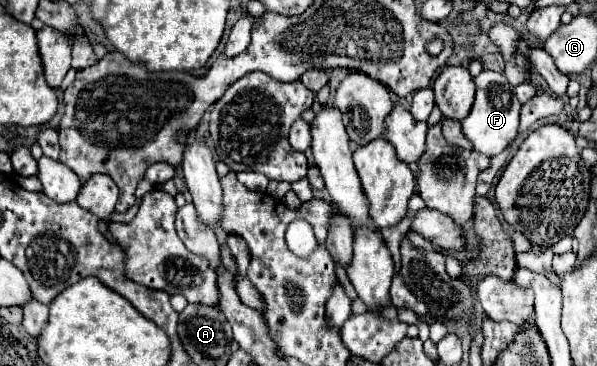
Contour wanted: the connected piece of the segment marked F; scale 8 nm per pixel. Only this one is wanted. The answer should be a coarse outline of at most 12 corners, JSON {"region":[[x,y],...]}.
{"region":[[483,70],[461,120],[475,152],[517,136],[521,104],[503,72]]}

